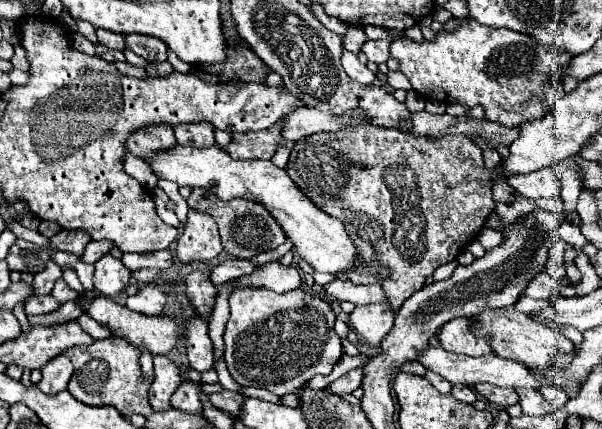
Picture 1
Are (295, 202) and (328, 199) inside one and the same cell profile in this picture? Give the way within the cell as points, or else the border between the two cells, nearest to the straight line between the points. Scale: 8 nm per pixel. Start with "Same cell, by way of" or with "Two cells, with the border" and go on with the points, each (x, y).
Two cells, with the border (288, 176), (303, 192), (303, 195), (306, 195), (307, 199), (311, 200), (311, 203), (314, 203), (327, 215), (333, 216), (343, 223)

